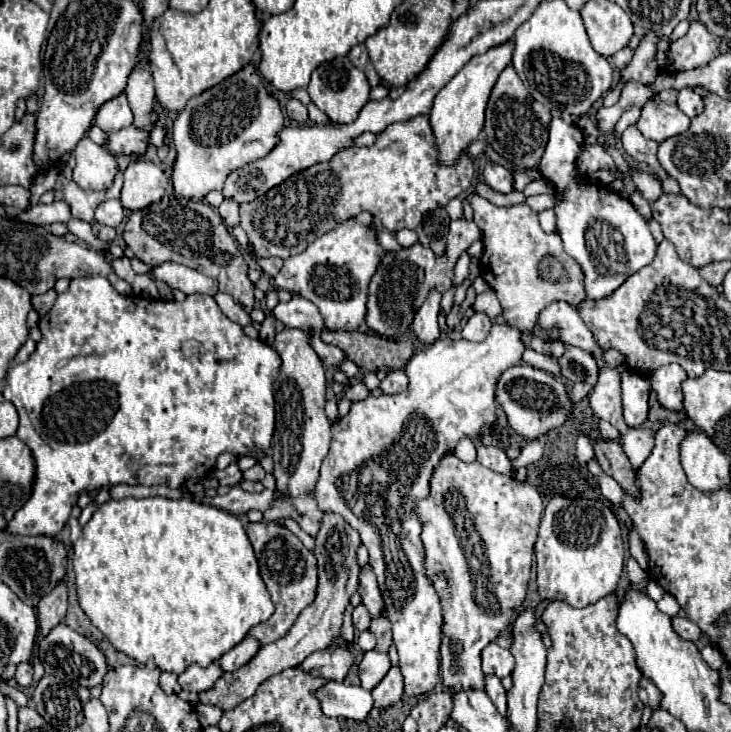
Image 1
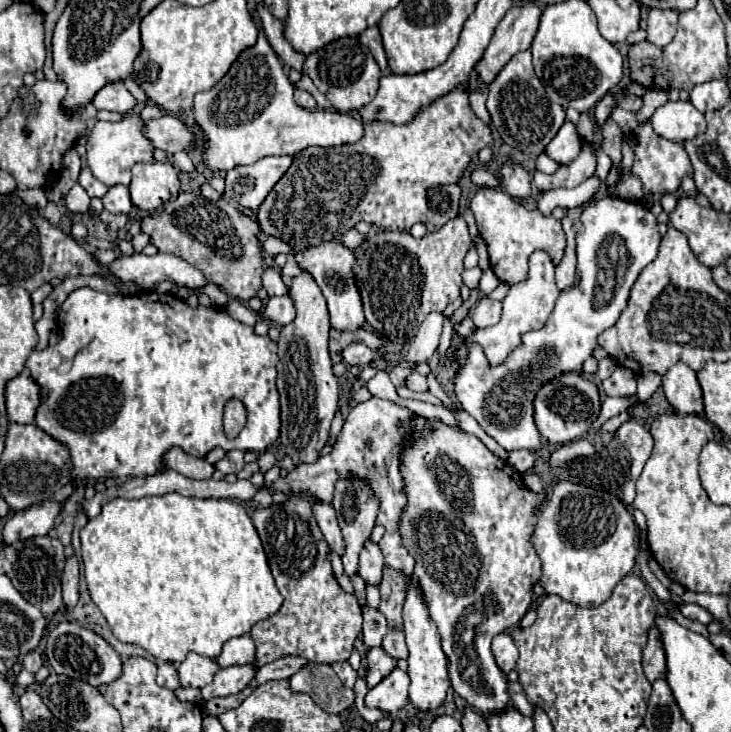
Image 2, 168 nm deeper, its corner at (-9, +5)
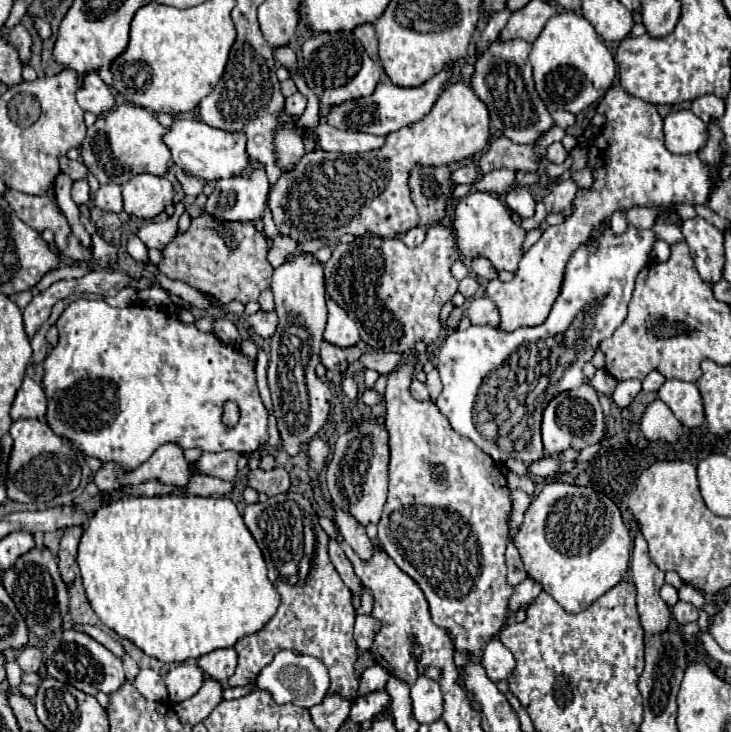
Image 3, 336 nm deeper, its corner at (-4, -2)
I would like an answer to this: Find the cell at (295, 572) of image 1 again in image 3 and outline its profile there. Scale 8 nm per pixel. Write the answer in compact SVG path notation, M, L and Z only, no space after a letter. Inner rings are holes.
M286 492L276 494L266 502L248 504L242 516L264 554L268 578L276 584L274 588L280 594L280 608L260 632L234 644L238 666L236 674L228 678L228 684L242 686L252 682L258 672L270 664L274 654L280 650L292 650L322 660L330 674L328 694L340 694L352 702L358 690L358 678L354 674L358 652L352 636L356 612L352 606L352 592L342 582L328 556L328 534L318 522L318 512L302 494Z

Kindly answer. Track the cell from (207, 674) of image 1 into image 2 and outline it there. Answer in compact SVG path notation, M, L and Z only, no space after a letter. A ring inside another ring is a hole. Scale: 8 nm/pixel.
M189 653L187 659L179 665L179 681L183 687L205 687L213 681L215 673L221 671L215 659L199 657L197 653Z

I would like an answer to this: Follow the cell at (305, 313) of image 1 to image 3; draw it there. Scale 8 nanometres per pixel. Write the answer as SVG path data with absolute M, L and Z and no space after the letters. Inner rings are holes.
M256 312L248 316L248 324L254 330L254 334L262 336L262 338L270 338L276 332L278 326L278 316L276 312Z

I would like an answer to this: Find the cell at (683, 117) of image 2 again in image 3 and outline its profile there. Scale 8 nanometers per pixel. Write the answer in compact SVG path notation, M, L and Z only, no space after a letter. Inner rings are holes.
M680 110L664 118L664 136L672 154L692 154L706 146L706 124L692 110Z

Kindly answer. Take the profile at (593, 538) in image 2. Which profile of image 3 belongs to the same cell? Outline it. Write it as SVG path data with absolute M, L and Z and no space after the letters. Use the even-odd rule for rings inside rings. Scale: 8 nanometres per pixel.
M550 482L532 498L532 504L524 514L524 522L514 536L514 546L520 552L528 576L534 578L566 612L574 614L586 610L596 598L616 586L626 574L630 560L630 532L618 506L594 488L564 482Z

